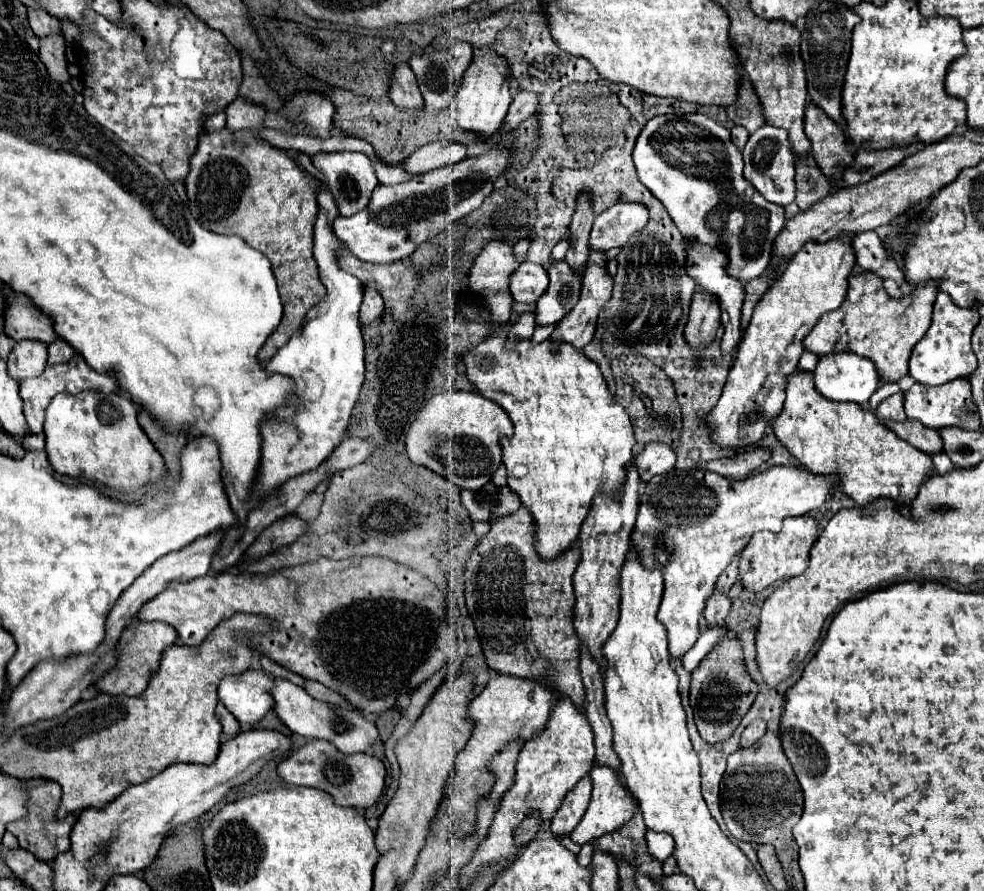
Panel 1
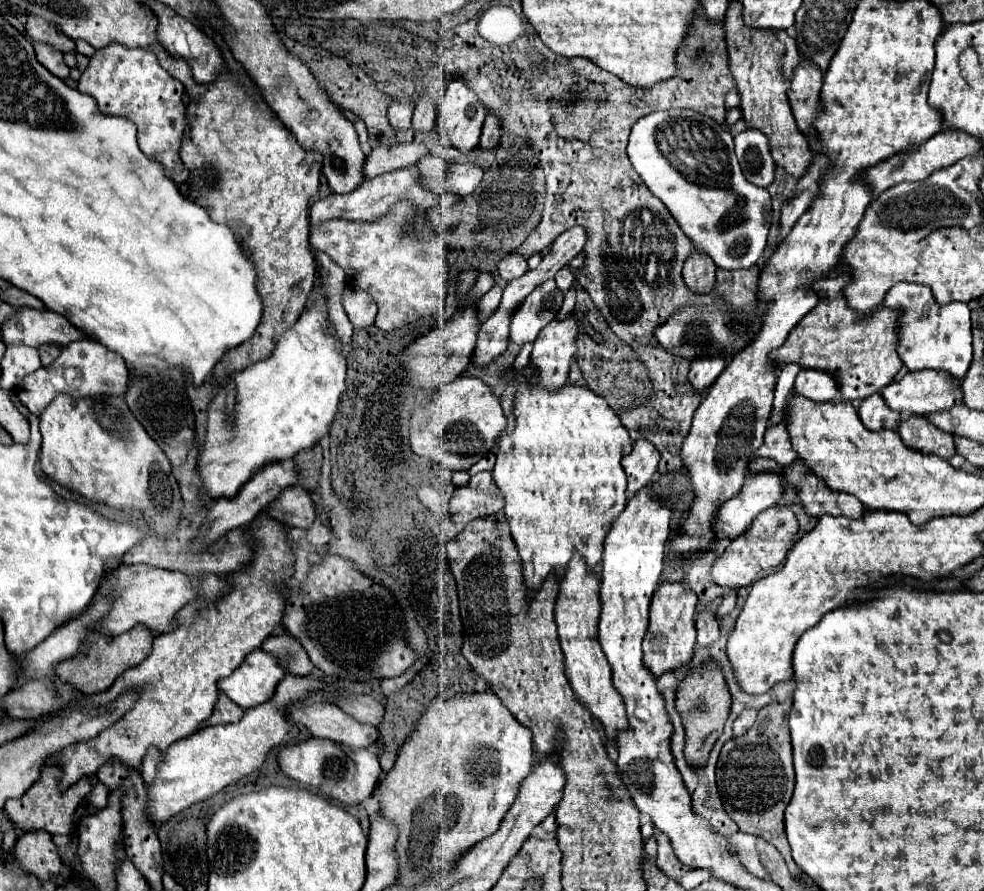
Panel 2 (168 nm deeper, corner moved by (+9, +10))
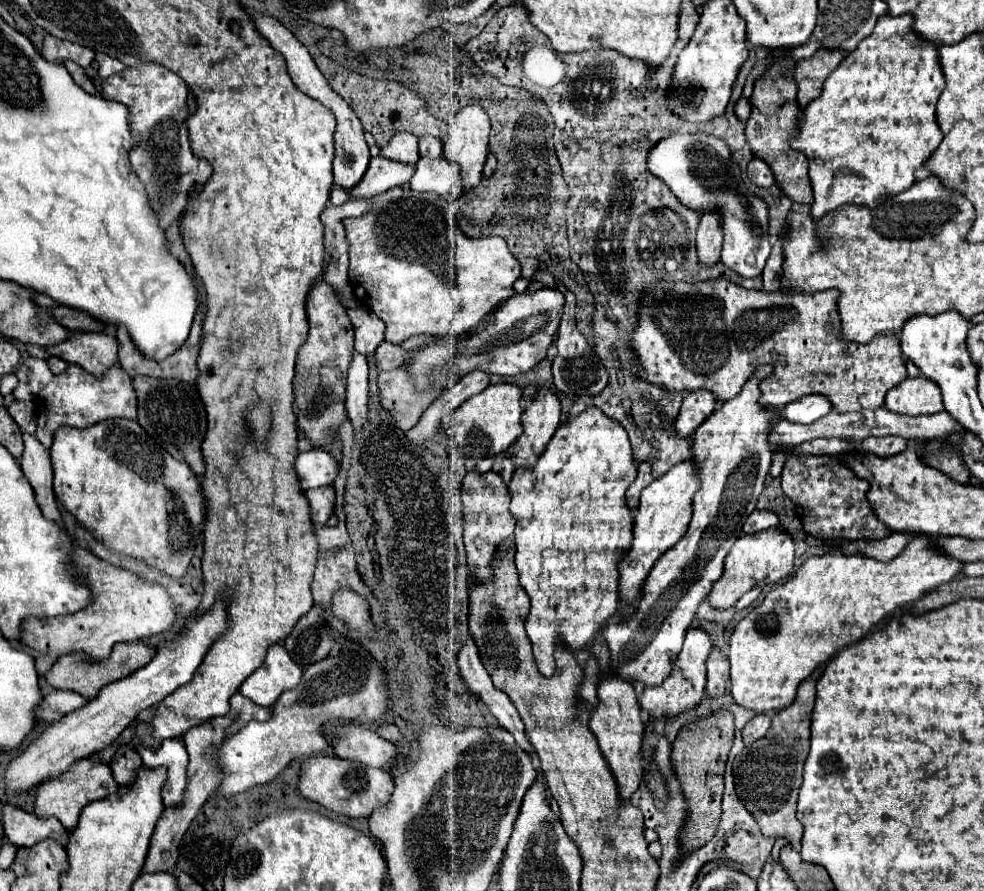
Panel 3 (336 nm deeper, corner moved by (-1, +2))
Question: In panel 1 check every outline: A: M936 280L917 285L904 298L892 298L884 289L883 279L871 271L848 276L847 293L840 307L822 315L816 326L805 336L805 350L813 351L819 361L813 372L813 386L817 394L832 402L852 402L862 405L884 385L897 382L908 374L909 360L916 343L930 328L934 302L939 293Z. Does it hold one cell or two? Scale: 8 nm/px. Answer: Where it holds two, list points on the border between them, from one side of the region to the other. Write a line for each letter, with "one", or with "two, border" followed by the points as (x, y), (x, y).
A: two, border (819, 358), (832, 351), (851, 350), (868, 358), (885, 382)

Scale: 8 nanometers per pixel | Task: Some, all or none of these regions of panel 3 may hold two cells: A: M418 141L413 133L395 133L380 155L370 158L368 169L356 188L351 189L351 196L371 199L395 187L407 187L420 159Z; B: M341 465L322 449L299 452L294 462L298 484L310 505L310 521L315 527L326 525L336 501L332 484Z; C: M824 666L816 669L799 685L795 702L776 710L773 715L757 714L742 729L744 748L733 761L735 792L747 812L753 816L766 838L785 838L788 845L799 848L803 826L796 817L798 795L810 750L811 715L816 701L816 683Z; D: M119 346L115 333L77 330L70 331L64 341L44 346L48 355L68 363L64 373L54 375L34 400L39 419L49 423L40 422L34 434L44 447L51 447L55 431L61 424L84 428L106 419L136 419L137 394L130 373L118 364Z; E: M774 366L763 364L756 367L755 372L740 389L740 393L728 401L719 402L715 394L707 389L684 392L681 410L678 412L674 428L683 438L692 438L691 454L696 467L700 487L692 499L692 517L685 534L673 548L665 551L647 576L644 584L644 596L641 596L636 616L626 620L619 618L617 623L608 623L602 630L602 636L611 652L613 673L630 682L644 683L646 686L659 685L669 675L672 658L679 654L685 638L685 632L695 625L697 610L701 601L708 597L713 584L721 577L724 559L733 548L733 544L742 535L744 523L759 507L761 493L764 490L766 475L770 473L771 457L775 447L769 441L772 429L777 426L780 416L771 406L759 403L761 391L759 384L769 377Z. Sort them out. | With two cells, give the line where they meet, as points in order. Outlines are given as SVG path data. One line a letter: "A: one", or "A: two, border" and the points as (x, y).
A: two, border (380, 155), (393, 160), (415, 164)
B: two, border (331, 486), (316, 486), (304, 492)
C: two, border (771, 715), (771, 724), (764, 735), (744, 746)
D: two, border (68, 364), (78, 364), (88, 372), (99, 377), (107, 368), (115, 363), (117, 364)
E: two, border (719, 402), (693, 432), (692, 437)

